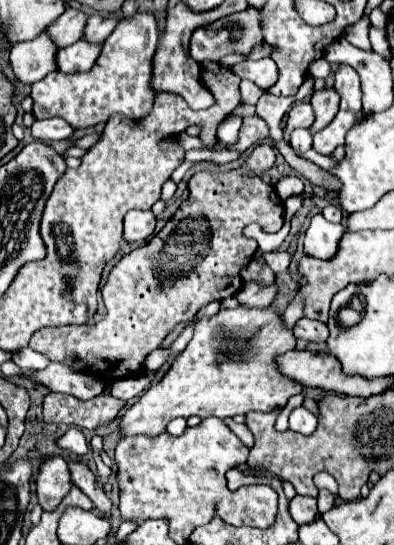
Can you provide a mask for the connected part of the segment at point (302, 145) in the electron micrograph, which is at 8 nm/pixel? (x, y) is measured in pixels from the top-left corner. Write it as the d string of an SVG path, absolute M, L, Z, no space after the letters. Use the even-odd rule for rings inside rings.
M294 129L290 145L296 153L306 153L312 147L312 135L308 133L308 129Z

